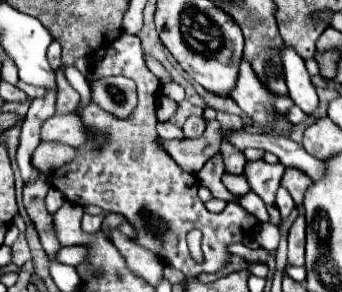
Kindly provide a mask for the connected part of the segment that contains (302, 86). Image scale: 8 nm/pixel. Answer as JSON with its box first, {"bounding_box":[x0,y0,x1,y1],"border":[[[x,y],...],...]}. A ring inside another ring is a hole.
{"bounding_box":[282,46,318,114],"border":[[[290,46],[282,50],[282,60],[284,60],[284,76],[290,90],[290,98],[306,114],[312,114],[318,108],[318,94],[310,80],[304,60]]]}

